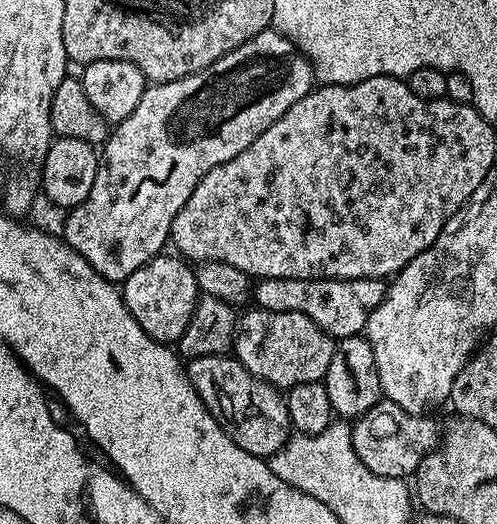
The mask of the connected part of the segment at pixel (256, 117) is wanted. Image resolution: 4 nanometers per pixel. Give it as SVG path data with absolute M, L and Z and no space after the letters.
M272 28L259 32L259 36L247 40L247 44L227 52L219 60L215 60L213 66L208 66L197 74L180 78L174 82L159 82L150 85L143 92L135 112L131 112L131 116L127 116L112 127L103 146L105 151L102 149L99 154L97 175L95 184L89 193L89 199L83 204L72 207L66 213L69 214L65 218L65 231L63 231L66 244L75 248L75 252L79 252L79 256L83 256L83 260L87 260L87 264L91 264L91 268L95 268L95 272L99 272L114 284L124 283L125 278L131 276L131 272L143 268L166 249L173 233L175 216L179 216L179 208L183 208L183 204L187 204L187 196L191 196L191 192L195 192L199 180L203 180L203 176L207 176L207 172L211 172L211 168L219 168L219 164L227 164L227 160L235 160L235 156L239 156L239 152L243 152L243 148L255 144L255 140L259 140L259 136L263 136L263 132L267 132L267 128L271 128L271 124L275 124L275 120L279 120L279 116L283 116L283 112L287 112L287 108L291 108L291 104L295 104L295 100L303 100L303 96L307 96L314 86L313 65L307 61L305 55L301 53L301 49L290 38Z

